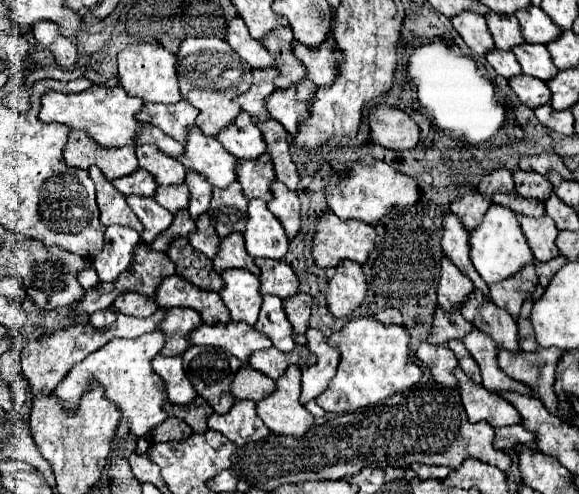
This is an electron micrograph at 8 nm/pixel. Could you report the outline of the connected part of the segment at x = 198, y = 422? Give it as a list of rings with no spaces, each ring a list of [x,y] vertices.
[[[196,396],[194,402],[182,404],[182,406],[166,402],[162,408],[164,408],[164,412],[166,412],[168,416],[176,416],[176,418],[184,420],[194,432],[200,432],[200,434],[208,430],[206,420],[208,420],[208,416],[214,412],[212,406],[210,406],[206,400],[202,400],[202,396]]]

